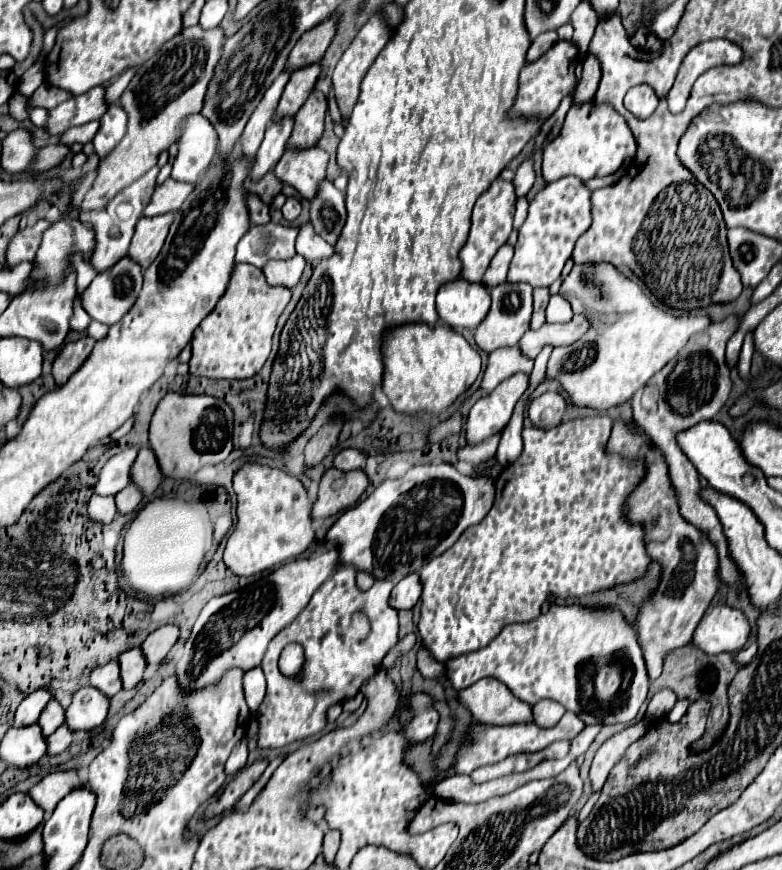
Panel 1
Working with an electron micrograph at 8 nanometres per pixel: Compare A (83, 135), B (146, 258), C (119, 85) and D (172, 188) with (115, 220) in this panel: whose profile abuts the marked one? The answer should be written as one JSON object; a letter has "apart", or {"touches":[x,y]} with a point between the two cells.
{"A":"apart","B":{"touches":[132,236]},"C":"apart","D":{"touches":[148,201]}}

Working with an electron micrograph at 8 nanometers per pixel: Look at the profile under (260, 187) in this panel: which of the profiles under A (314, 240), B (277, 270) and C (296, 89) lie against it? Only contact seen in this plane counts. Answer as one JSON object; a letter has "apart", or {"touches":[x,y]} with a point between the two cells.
{"A":"apart","B":"apart","C":"apart"}

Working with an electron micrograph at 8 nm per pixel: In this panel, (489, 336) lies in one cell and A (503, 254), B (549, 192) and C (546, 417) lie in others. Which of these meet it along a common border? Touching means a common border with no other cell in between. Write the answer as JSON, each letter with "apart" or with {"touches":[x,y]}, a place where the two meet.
{"A":{"touches":[497,284]},"B":{"touches":[521,282]},"C":"apart"}

